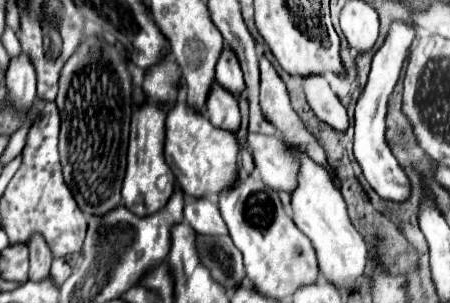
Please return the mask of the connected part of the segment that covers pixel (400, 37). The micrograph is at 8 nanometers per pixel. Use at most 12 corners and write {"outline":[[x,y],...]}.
{"outline":[[393,20],[355,108],[355,158],[381,198],[411,182],[385,140],[387,100],[417,32]]}

